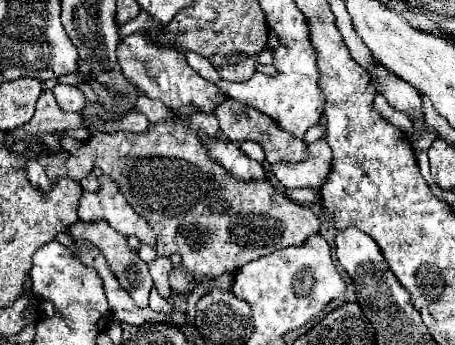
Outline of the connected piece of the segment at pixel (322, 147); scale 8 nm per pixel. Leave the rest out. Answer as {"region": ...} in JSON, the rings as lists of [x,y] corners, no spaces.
{"region":[[[325,138],[308,145],[309,156],[301,164],[275,164],[273,174],[287,188],[303,188],[313,186],[321,188],[321,184],[329,176],[329,164],[333,158],[332,150]]]}

